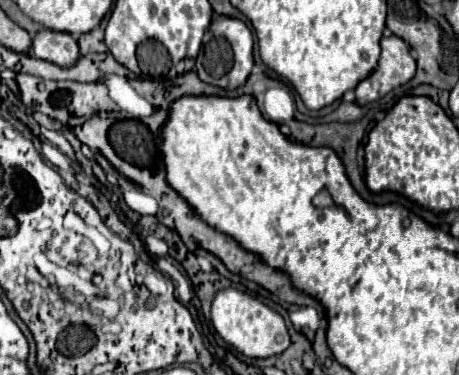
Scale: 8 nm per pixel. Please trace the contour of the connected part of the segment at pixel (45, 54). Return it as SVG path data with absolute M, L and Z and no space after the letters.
M40 30L32 36L32 56L68 68L78 60L78 42L66 32Z

